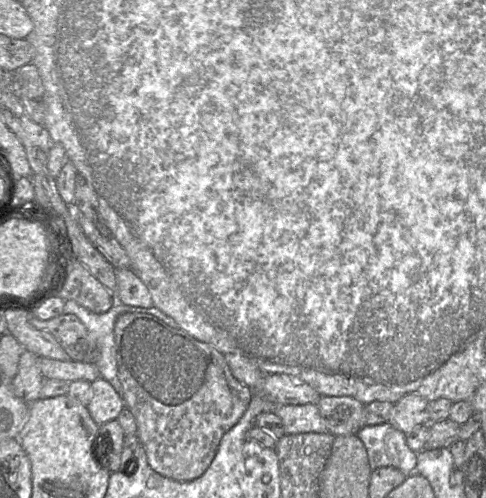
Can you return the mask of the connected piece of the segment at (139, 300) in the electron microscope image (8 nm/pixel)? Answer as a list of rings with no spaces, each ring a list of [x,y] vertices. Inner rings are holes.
[[[116,269],[116,280],[119,300],[116,304],[140,308],[151,308],[153,306],[148,288],[133,270]]]

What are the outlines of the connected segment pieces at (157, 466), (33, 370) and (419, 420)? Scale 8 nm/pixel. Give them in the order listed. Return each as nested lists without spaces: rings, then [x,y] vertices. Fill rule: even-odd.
[[[150,314],[120,315],[114,334],[122,399],[136,420],[136,436],[144,447],[150,467],[159,475],[180,482],[199,478],[213,461],[224,434],[246,412],[254,396],[253,390],[233,376],[225,356],[214,347]]]
[[[23,349],[19,358],[18,371],[11,382],[14,395],[29,405],[40,398],[44,380],[38,365],[38,357]]]
[[[408,394],[396,402],[389,424],[407,434],[416,426],[429,424],[428,401],[418,394]]]

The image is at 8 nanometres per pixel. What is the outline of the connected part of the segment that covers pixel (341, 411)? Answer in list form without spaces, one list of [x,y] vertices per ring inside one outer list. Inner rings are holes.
[[[322,396],[316,405],[328,433],[334,436],[356,435],[364,426],[365,405],[352,397]]]

